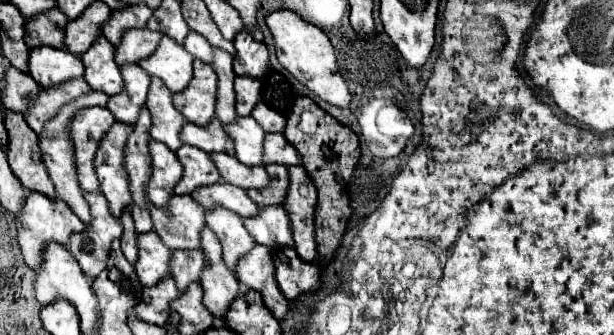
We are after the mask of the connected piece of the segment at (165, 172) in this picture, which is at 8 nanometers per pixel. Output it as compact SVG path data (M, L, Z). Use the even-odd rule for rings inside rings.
M151 140L151 158L153 158L153 176L147 186L147 196L157 208L167 208L173 188L183 176L183 166L177 156L161 142Z

